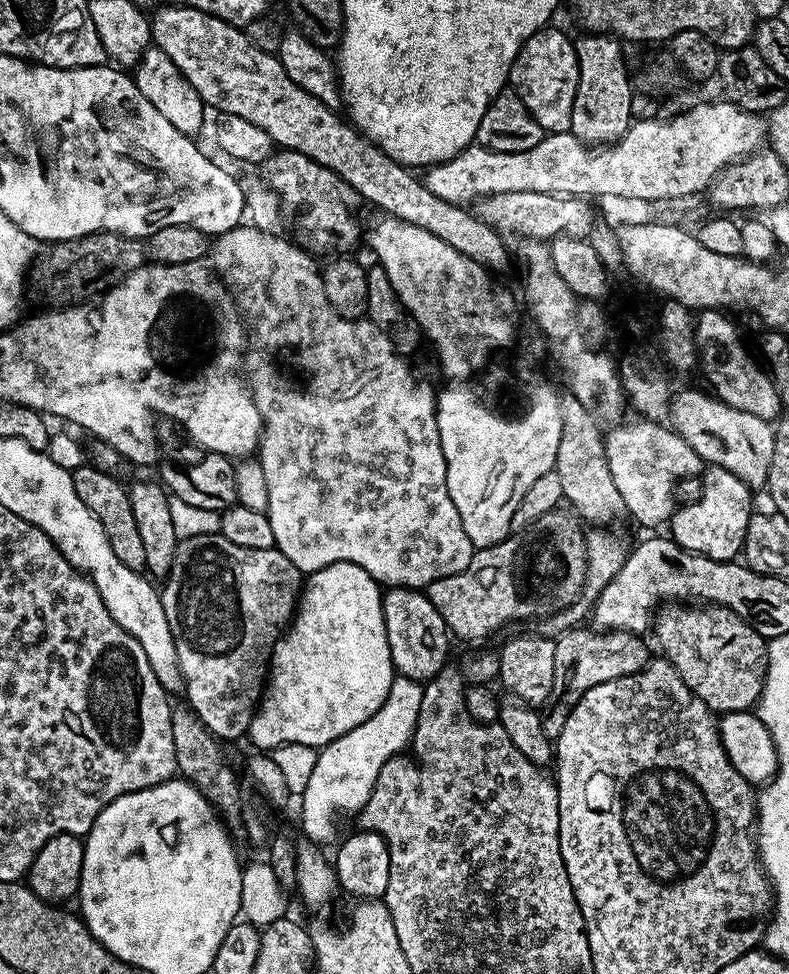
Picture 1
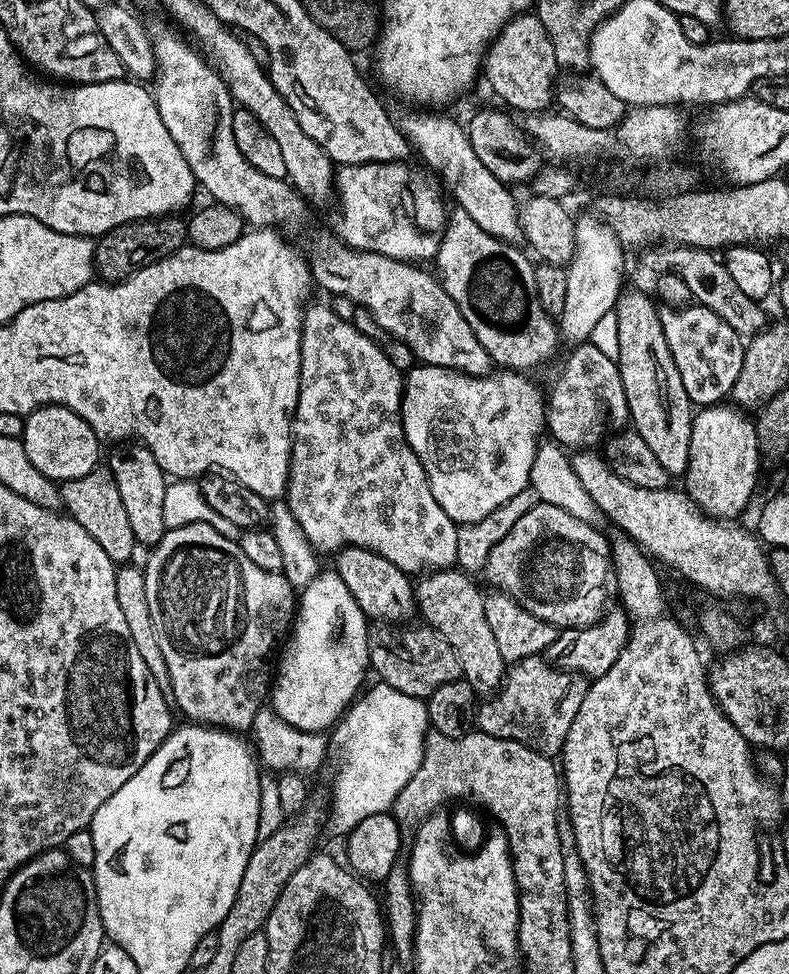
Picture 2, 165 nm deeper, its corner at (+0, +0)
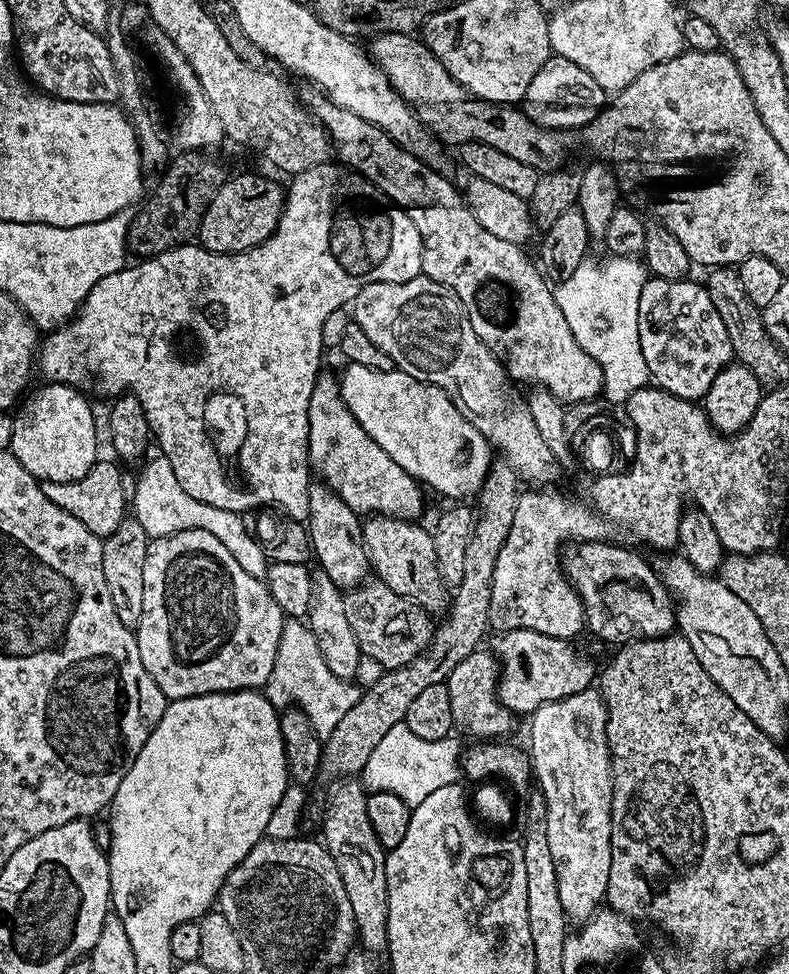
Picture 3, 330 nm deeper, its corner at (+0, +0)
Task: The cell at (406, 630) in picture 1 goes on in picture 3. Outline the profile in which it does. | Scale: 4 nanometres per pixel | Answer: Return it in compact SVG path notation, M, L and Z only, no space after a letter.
M312 482L308 486L310 510L306 527L312 543L312 555L319 571L325 572L341 590L351 590L370 576L368 555L364 553L364 534L361 517L353 508L346 506L333 488L323 482Z

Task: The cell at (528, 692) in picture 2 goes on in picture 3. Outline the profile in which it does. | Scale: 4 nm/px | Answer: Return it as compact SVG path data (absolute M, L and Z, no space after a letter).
M477 650L470 658L462 658L447 678L450 694L450 714L453 725L472 738L504 738L512 728L514 713L501 702L498 695L498 661L491 651Z

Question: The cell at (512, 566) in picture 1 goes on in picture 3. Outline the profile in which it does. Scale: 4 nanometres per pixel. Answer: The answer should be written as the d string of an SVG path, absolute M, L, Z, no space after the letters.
M585 540L563 549L562 567L584 604L587 631L611 646L667 636L677 627L671 592L664 587L655 567L638 553L615 548L612 542Z

